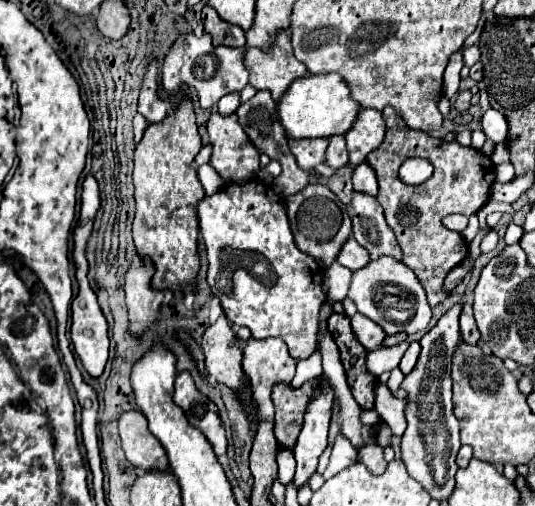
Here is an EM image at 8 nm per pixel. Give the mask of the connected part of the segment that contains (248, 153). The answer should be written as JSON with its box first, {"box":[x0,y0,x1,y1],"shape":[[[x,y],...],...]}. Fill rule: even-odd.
{"box":[207,108,259,182],"shape":[[[215,108],[207,122],[213,154],[211,166],[225,182],[245,182],[259,170],[259,150],[247,140],[235,114],[221,116]]]}

